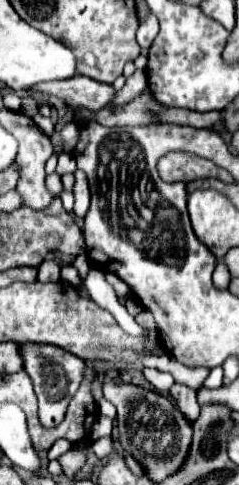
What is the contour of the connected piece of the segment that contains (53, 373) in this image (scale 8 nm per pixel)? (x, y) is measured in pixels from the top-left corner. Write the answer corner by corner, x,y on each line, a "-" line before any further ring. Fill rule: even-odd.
16,342
16,346
20,348
20,356
24,360
24,372
28,372
28,376
32,378
34,392
38,396
40,422
44,428
54,428
64,420
66,408
82,382
82,370
84,370
86,362
54,344

